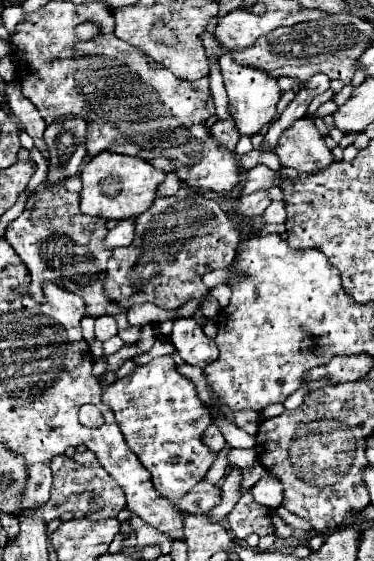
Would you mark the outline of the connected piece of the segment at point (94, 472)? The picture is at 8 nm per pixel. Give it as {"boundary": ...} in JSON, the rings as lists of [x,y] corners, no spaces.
{"boundary":[[[59,455],[59,457],[55,457],[51,461],[51,471],[53,471],[51,499],[47,501],[47,505],[29,511],[29,515],[39,517],[45,523],[51,523],[53,519],[57,519],[61,515],[61,511],[71,511],[71,513],[73,511],[83,511],[87,515],[89,513],[89,503],[95,497],[103,497],[105,499],[105,515],[103,517],[117,517],[117,513],[127,507],[123,489],[119,489],[119,485],[115,485],[115,479],[111,479],[109,473],[97,461],[91,463],[91,465],[79,465],[71,457]]]}

